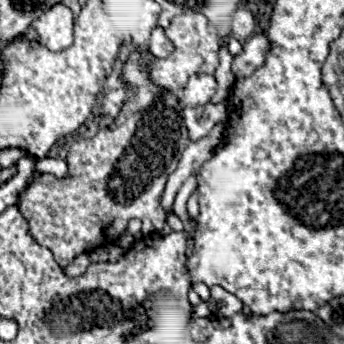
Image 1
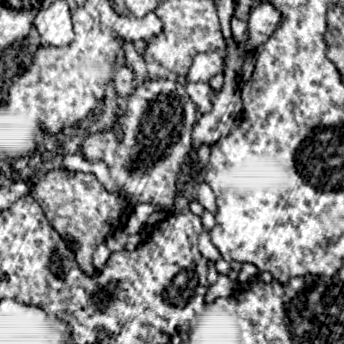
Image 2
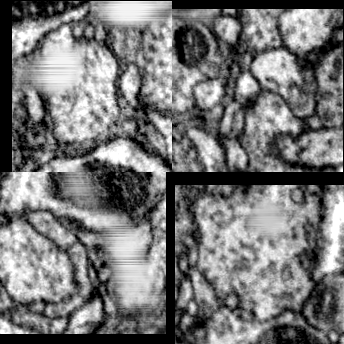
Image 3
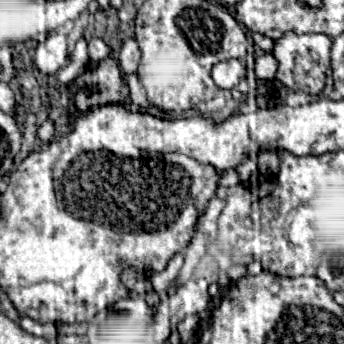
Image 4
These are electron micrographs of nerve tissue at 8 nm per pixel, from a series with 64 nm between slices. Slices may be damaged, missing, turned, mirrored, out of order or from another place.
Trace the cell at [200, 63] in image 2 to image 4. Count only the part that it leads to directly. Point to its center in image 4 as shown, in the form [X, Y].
[228, 74]

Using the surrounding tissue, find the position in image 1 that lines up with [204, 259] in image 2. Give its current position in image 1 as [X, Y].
[185, 279]

